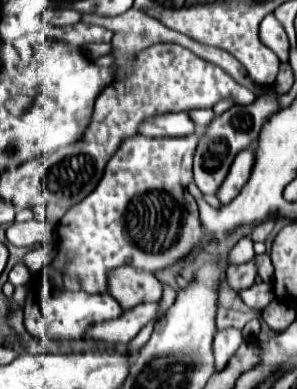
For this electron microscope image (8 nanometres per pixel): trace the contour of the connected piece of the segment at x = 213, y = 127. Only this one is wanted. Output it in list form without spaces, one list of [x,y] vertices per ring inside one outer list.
[[[269,96],[269,104],[267,102],[253,102],[249,106],[233,106],[227,112],[223,112],[221,116],[215,116],[211,120],[211,124],[205,130],[205,136],[201,136],[197,150],[195,150],[195,160],[193,160],[193,174],[195,174],[195,184],[199,186],[199,190],[203,194],[215,194],[217,188],[221,186],[221,182],[225,180],[231,162],[235,160],[235,156],[249,148],[257,136],[259,130],[263,126],[263,120],[277,110],[277,104],[273,102],[273,98]]]

